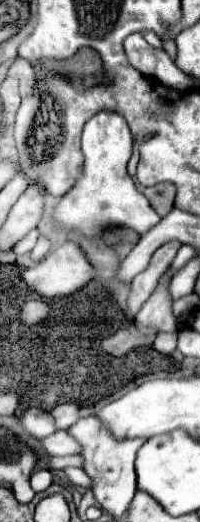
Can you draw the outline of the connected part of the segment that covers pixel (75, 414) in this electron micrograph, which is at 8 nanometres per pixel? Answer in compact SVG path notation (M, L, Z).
M60 404L52 410L52 416L54 416L60 430L68 430L72 424L78 422L80 406L78 404Z

